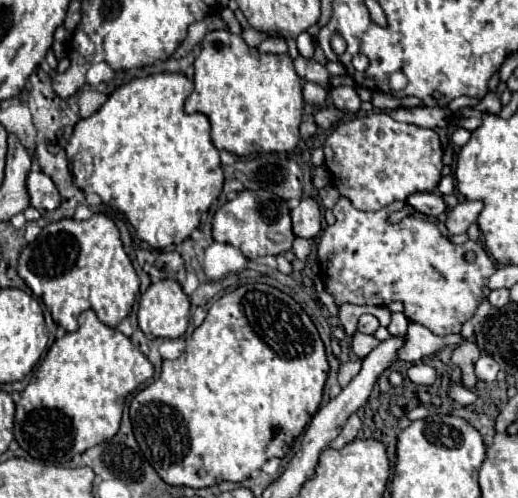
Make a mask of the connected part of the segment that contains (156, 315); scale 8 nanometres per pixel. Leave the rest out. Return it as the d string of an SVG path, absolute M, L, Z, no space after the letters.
M173 279L153 283L139 297L138 326L145 335L177 339L187 331L189 297Z

